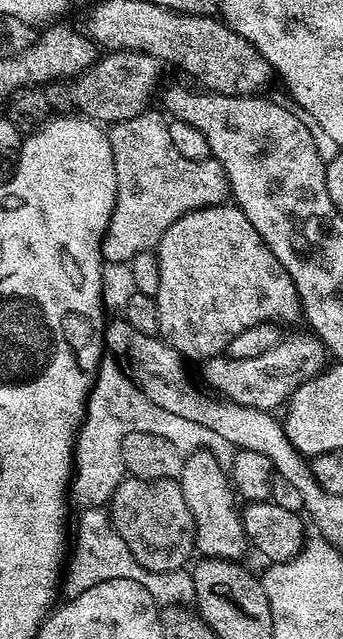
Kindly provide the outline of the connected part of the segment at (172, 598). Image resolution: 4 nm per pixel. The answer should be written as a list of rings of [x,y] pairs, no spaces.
[[[104,508],[81,509],[79,515],[81,515],[81,518],[77,521],[77,534],[74,537],[72,534],[71,548],[67,553],[67,568],[63,573],[63,593],[66,598],[75,598],[83,591],[87,591],[99,583],[107,583],[111,579],[131,579],[135,583],[139,583],[139,587],[147,587],[147,591],[157,601],[158,606],[177,605],[173,607],[185,607],[188,606],[185,605],[188,601],[190,604],[194,600],[195,587],[193,586],[192,572],[152,573],[151,571],[147,571],[147,567],[143,567],[135,559],[135,555],[131,555],[127,543],[123,543],[123,539],[119,539],[113,522]]]

